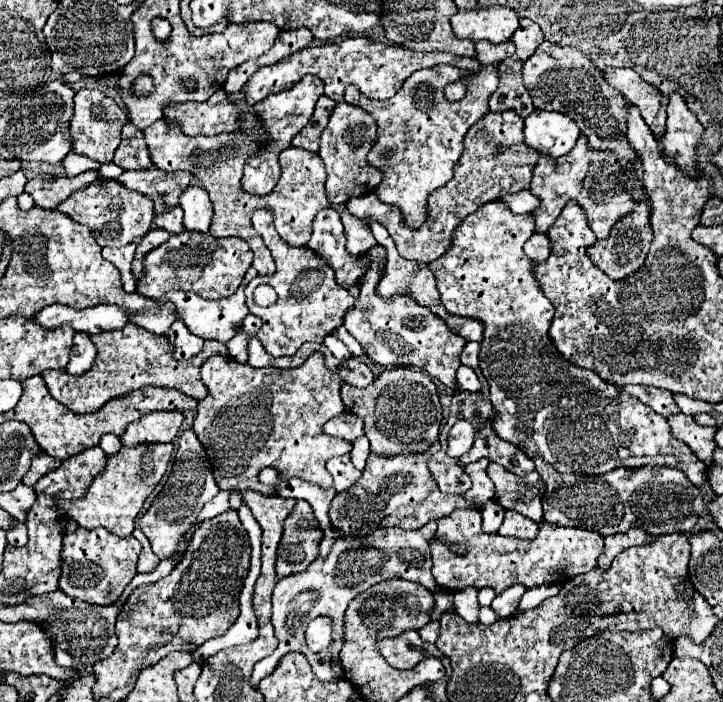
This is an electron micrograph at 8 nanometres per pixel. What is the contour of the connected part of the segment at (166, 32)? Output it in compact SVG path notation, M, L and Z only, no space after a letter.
M153 17L151 29L153 29L153 33L155 33L155 37L157 37L159 41L167 41L169 35L171 35L171 25L169 25L165 19L161 19L161 17L157 17L157 19Z

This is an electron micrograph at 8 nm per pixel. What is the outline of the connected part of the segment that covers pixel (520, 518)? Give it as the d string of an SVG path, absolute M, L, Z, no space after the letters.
M507 511L503 525L499 527L501 535L509 535L509 537L521 537L521 539L533 539L537 535L539 525L535 521L529 521L525 515L517 513L517 511Z

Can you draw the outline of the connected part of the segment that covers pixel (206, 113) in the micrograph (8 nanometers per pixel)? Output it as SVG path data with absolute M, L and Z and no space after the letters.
M217 89L207 101L187 101L169 105L165 117L177 121L187 135L217 135L223 131L235 131L241 127L237 103L229 99L225 89Z

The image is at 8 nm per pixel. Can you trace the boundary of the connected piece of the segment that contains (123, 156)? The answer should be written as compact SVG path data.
M131 121L125 123L125 127L123 127L121 145L115 151L113 161L119 167L123 167L125 171L127 169L143 169L143 167L153 165L151 157L149 157L149 149L143 139L143 131L137 129Z

